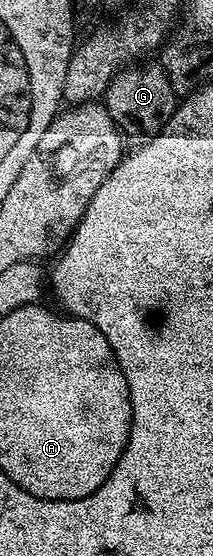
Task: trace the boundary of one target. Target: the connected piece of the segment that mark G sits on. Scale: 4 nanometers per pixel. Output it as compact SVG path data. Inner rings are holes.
M147 65L141 66L140 69L131 68L135 67L124 68L115 74L110 87L107 88L105 104L109 115L113 119L113 123L118 127L124 138L131 139L131 137L139 137L138 139L150 139L162 131L165 123L169 123L169 119L173 115L177 104L177 95L172 91L169 79L162 68L155 67L155 69L150 69Z

